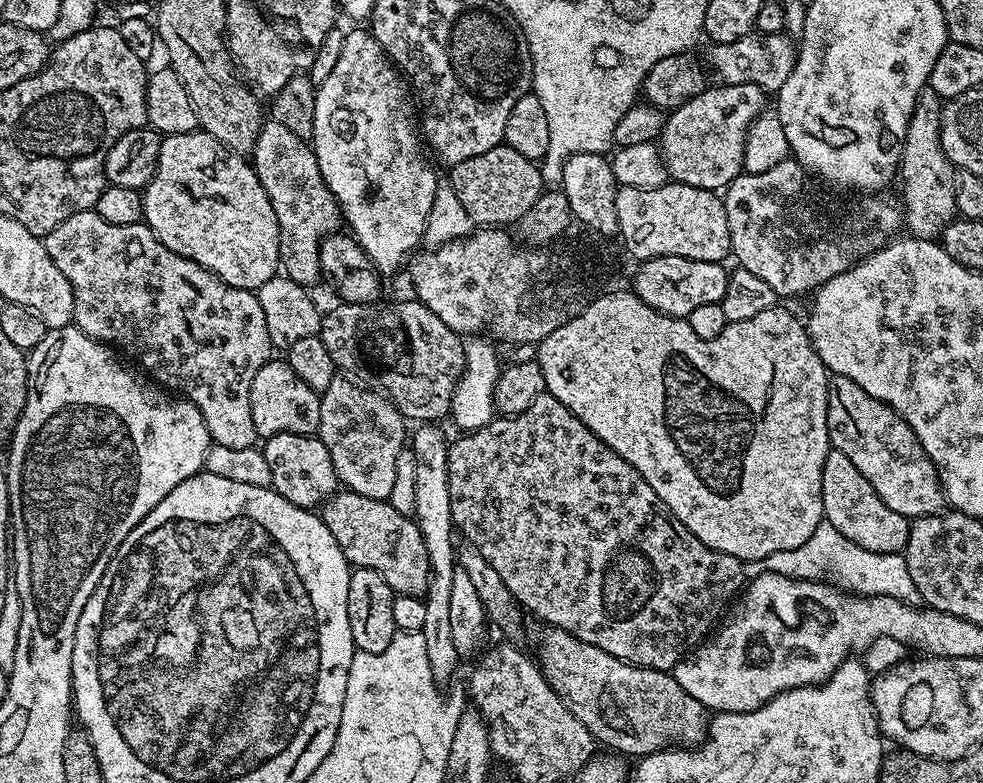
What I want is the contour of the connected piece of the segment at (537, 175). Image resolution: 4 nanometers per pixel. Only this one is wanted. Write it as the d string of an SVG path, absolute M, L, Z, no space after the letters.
M506 143L494 146L494 150L486 150L486 154L478 154L474 158L466 158L466 162L451 165L450 172L454 194L458 194L463 209L470 214L476 226L515 225L526 210L536 205L537 198L546 188L546 176L537 161L518 154L518 150Z

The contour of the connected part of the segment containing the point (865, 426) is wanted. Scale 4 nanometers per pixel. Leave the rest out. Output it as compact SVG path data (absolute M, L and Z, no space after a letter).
M833 375L828 381L828 437L835 451L846 454L854 466L874 486L878 498L898 514L915 518L935 516L945 507L944 488L934 462L922 450L914 430L895 410L878 398L870 398L858 382Z

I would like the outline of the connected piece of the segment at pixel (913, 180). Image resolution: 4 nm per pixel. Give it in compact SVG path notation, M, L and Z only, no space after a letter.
M925 86L916 100L908 133L900 149L898 180L904 183L902 201L903 223L918 240L936 240L944 227L957 215L957 169L946 158L940 141L940 110L942 101L933 88Z

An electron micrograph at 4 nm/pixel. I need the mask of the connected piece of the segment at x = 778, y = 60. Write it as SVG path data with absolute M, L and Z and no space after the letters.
M755 30L749 36L738 38L738 42L712 44L709 49L707 67L716 71L715 79L719 83L753 84L763 88L768 94L779 92L782 82L790 78L798 51L797 45L784 32L766 34Z

